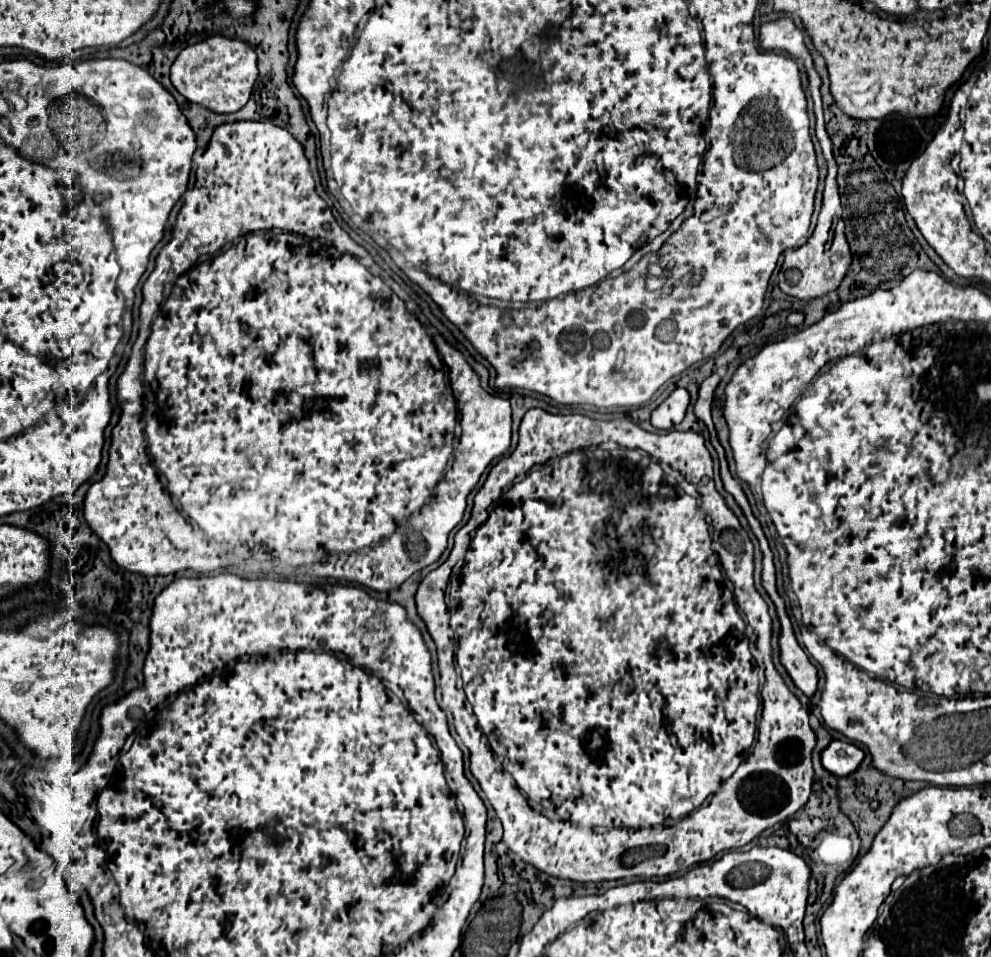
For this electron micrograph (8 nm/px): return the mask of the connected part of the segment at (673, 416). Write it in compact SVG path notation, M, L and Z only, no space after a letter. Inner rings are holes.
M676 388L654 412L652 412L652 426L658 430L672 430L680 424L686 416L690 406L690 394L686 388Z

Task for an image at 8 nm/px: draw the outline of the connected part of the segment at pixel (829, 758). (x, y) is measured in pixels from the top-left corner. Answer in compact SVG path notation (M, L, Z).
M834 740L822 752L822 766L830 774L834 774L838 778L846 778L846 776L850 776L860 766L862 758L864 758L864 752L856 744Z

